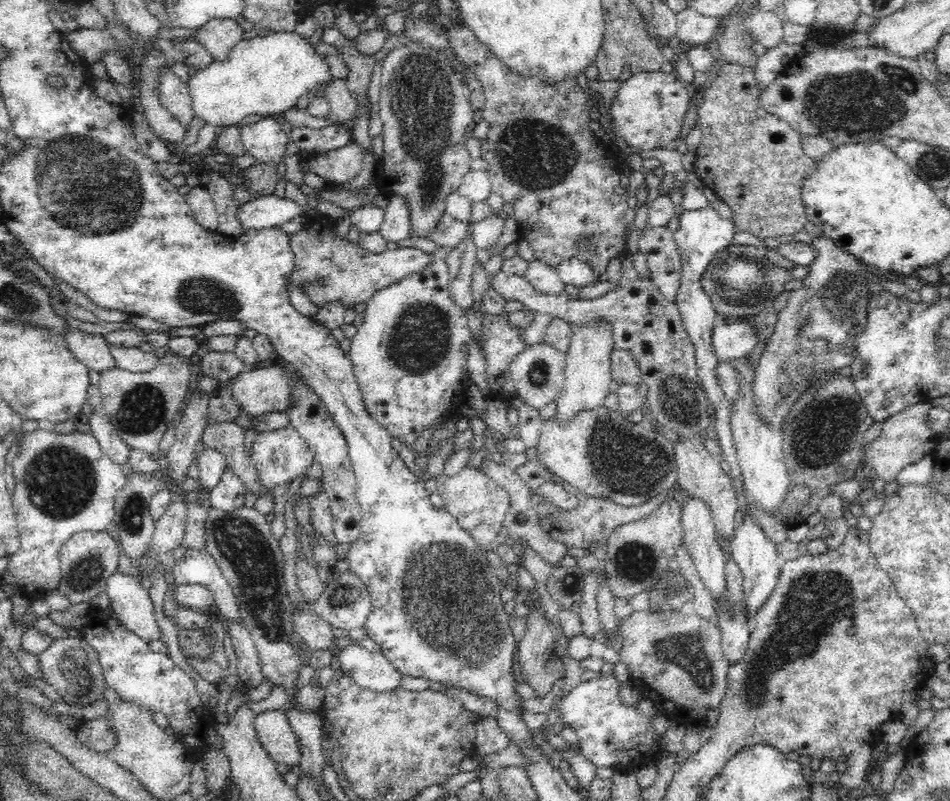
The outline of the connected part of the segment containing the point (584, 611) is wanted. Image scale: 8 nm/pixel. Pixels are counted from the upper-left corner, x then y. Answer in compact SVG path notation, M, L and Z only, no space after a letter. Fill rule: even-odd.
M584 570L581 573L584 576L584 582L582 582L581 586L583 597L579 602L581 608L579 612L582 629L581 634L594 641L594 636L598 634L598 630L601 630L601 620L596 602L598 578L594 570Z

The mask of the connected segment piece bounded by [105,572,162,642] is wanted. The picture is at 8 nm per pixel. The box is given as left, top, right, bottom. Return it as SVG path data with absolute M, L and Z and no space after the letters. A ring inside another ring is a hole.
M116 572L106 579L105 591L111 609L122 624L146 642L161 640L162 633L154 618L154 605L139 577Z

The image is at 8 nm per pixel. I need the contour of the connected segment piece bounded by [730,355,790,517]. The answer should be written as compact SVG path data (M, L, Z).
M748 355L742 358L734 358L731 360L731 366L739 371L741 376L741 384L739 395L736 400L732 400L732 414L730 414L730 431L734 435L734 443L736 443L736 454L738 455L738 464L740 465L743 483L747 492L758 508L765 510L768 515L775 516L776 510L780 508L786 492L789 491L790 473L784 464L783 455L783 431L774 430L768 424L762 422L758 418L754 410L754 384L756 367L747 363Z

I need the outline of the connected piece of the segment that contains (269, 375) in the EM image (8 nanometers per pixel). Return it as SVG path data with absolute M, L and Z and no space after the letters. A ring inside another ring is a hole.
M280 363L270 366L270 368L242 372L236 377L236 380L232 380L231 382L231 395L242 412L251 417L264 413L285 412L295 399L291 396L291 391L294 390L292 389L294 378L299 378L301 382L305 382L306 384L306 381L302 380L302 376L298 372L292 375L290 371L282 368Z

